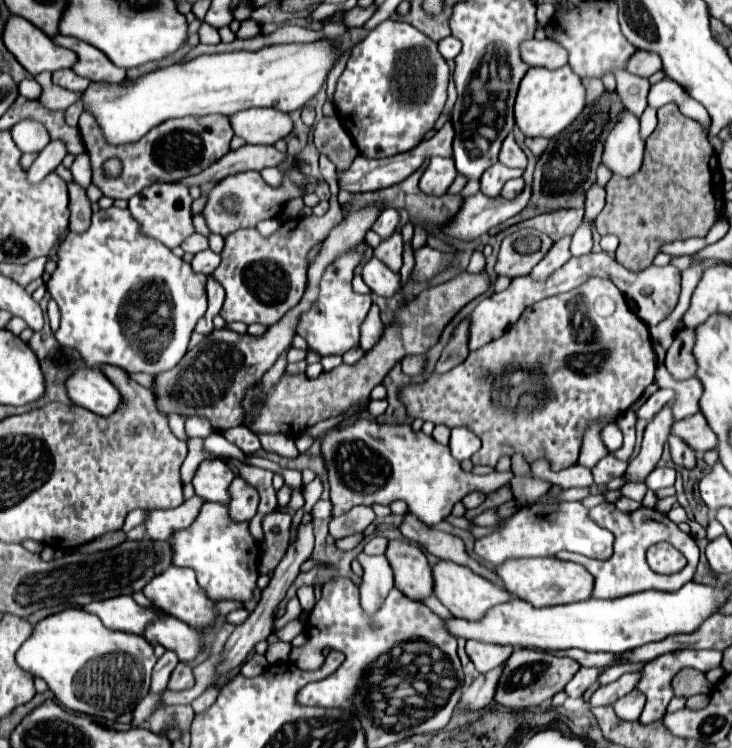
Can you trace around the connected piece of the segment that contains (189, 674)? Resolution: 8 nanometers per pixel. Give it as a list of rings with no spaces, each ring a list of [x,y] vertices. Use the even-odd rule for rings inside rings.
[[[179,662],[177,668],[173,670],[171,674],[171,680],[169,680],[169,690],[187,690],[187,688],[193,688],[195,684],[195,676],[193,676],[193,668],[185,662]]]

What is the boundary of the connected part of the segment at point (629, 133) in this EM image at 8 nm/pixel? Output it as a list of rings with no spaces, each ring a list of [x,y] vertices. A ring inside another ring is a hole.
[[[629,110],[619,114],[615,128],[609,132],[603,150],[603,162],[611,172],[621,176],[631,176],[641,168],[645,154],[645,140],[641,138],[639,118]]]

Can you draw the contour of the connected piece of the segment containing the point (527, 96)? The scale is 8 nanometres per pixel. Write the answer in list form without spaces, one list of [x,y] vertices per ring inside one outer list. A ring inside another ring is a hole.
[[[565,64],[563,68],[529,68],[521,80],[515,100],[515,122],[525,136],[553,138],[571,126],[585,108],[585,86],[581,78]]]

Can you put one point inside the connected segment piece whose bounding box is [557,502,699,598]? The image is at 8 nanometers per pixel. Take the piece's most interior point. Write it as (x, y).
(626, 572)

